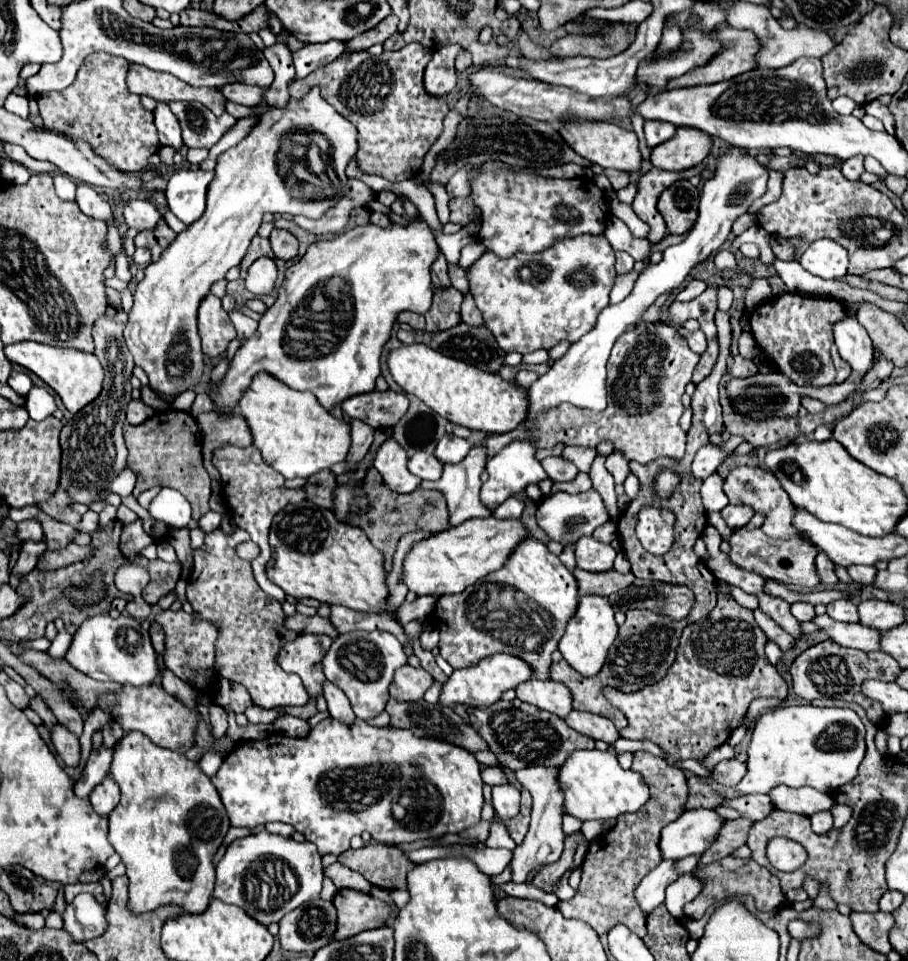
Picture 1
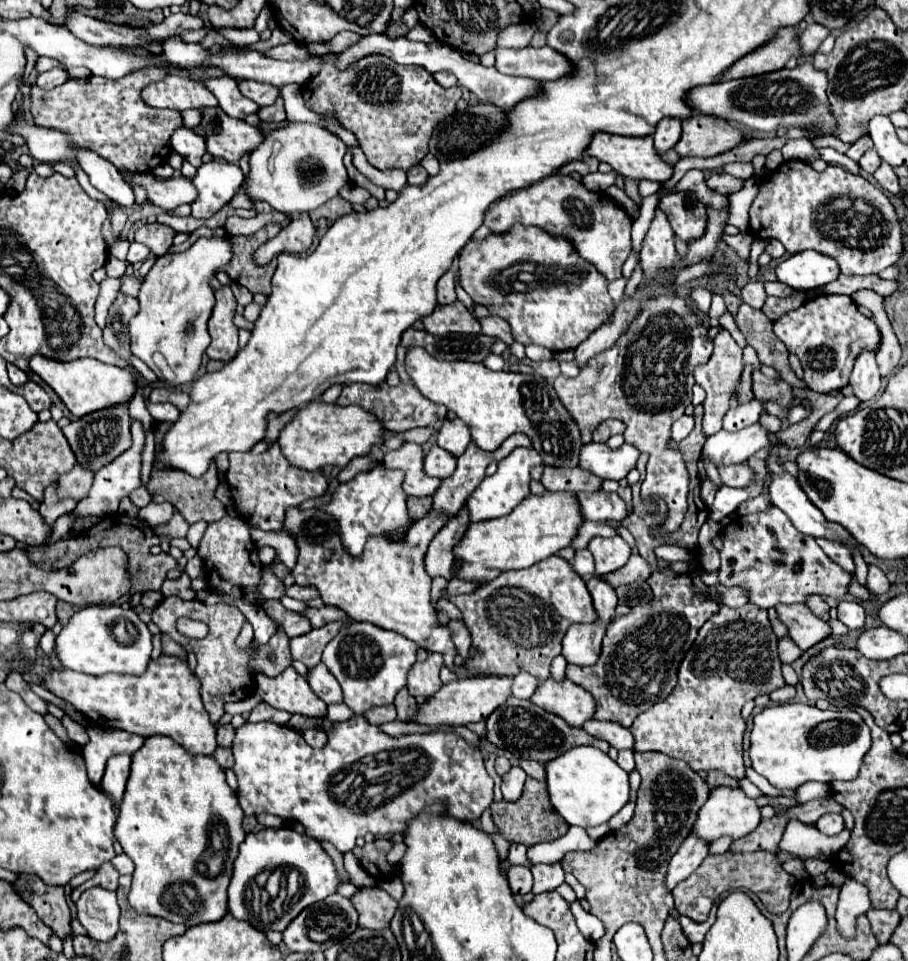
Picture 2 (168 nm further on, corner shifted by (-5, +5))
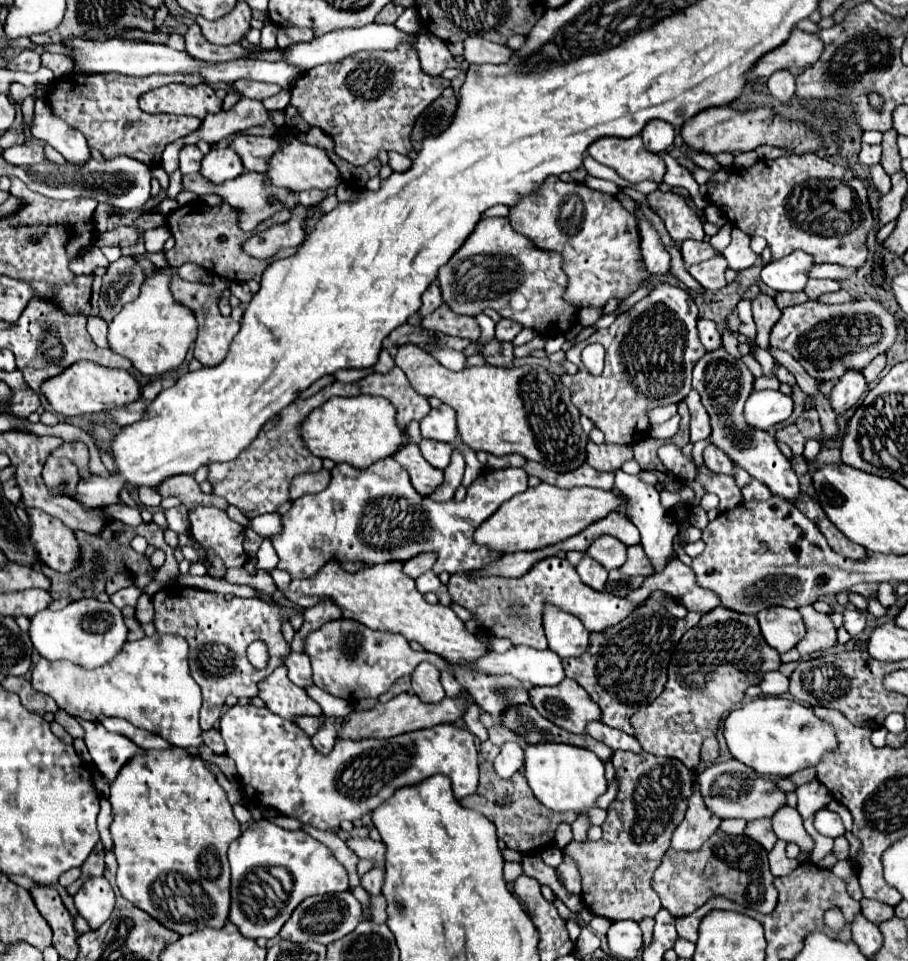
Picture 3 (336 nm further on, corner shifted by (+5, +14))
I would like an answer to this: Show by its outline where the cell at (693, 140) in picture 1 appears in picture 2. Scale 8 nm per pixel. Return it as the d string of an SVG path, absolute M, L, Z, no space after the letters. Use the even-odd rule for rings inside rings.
M692 114L692 118L682 122L682 138L674 150L678 156L716 156L738 146L740 142L740 130L728 122L714 116Z

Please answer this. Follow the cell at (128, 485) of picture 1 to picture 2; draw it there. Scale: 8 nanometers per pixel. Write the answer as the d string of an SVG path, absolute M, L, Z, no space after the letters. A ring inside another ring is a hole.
M132 420L132 440L134 444L130 446L130 450L126 450L124 454L120 454L114 462L110 462L108 466L104 466L104 470L96 472L94 476L94 484L90 488L90 494L80 502L80 506L76 506L74 512L68 512L64 516L60 516L54 524L52 524L52 530L48 534L48 544L54 544L56 540L64 538L74 522L82 516L110 516L110 514L116 514L118 510L118 504L122 498L126 498L130 492L134 492L136 488L142 486L142 476L140 476L140 470L142 470L142 450L144 450L144 442L146 442L146 434L144 434L144 428L142 428L142 422L140 420Z

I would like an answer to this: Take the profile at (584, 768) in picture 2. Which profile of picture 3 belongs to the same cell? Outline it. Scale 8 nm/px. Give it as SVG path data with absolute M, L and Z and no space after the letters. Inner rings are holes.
M538 743L526 745L524 757L524 775L534 797L552 811L584 813L584 809L594 807L594 801L606 791L604 763L588 749L560 743Z

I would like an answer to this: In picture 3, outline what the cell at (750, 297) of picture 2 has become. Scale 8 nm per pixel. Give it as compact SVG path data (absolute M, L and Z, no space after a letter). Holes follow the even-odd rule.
M742 299L742 303L738 305L738 315L740 315L742 327L752 327L752 309L748 299Z

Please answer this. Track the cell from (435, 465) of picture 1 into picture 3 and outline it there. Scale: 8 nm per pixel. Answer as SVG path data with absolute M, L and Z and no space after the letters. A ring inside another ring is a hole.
M422 439L418 447L420 447L424 459L432 467L446 469L446 465L450 463L450 453L452 453L452 445L450 443L438 443L438 441L430 441L430 439Z

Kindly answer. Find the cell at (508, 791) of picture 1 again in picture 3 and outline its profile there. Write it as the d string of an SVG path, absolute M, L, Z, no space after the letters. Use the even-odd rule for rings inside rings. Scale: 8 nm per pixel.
M508 741L502 745L500 755L494 759L494 769L502 779L510 779L524 763L524 751L518 743Z

